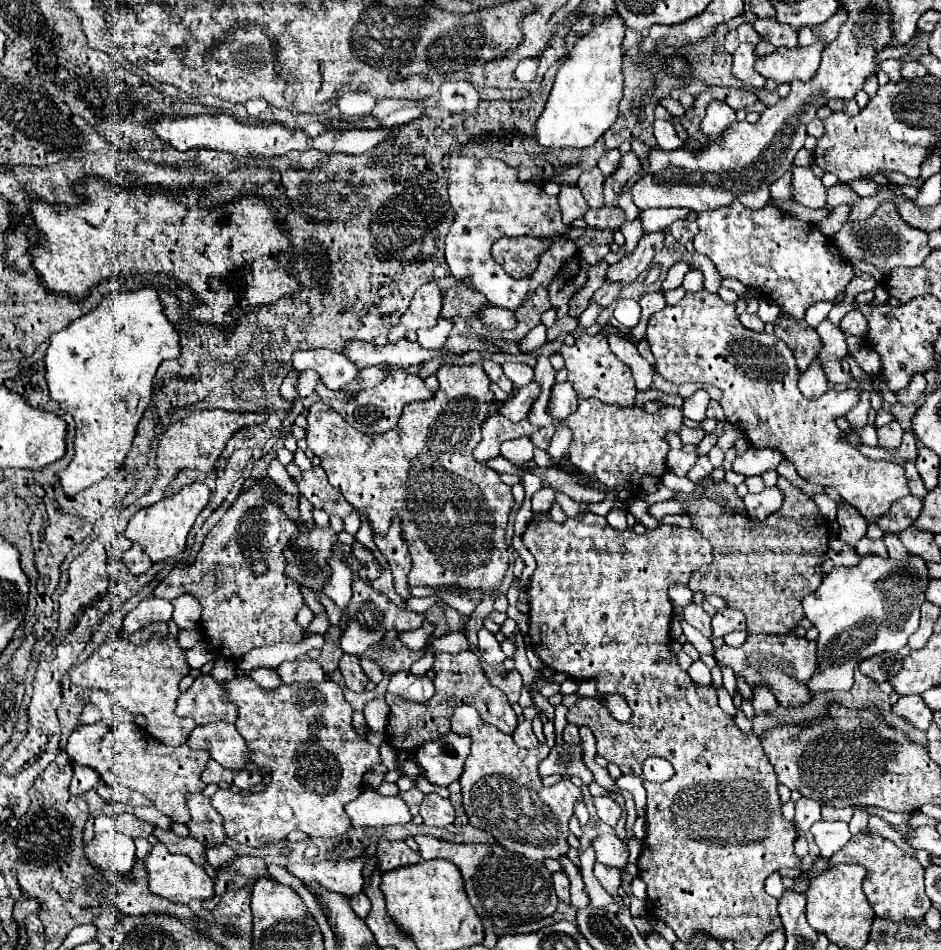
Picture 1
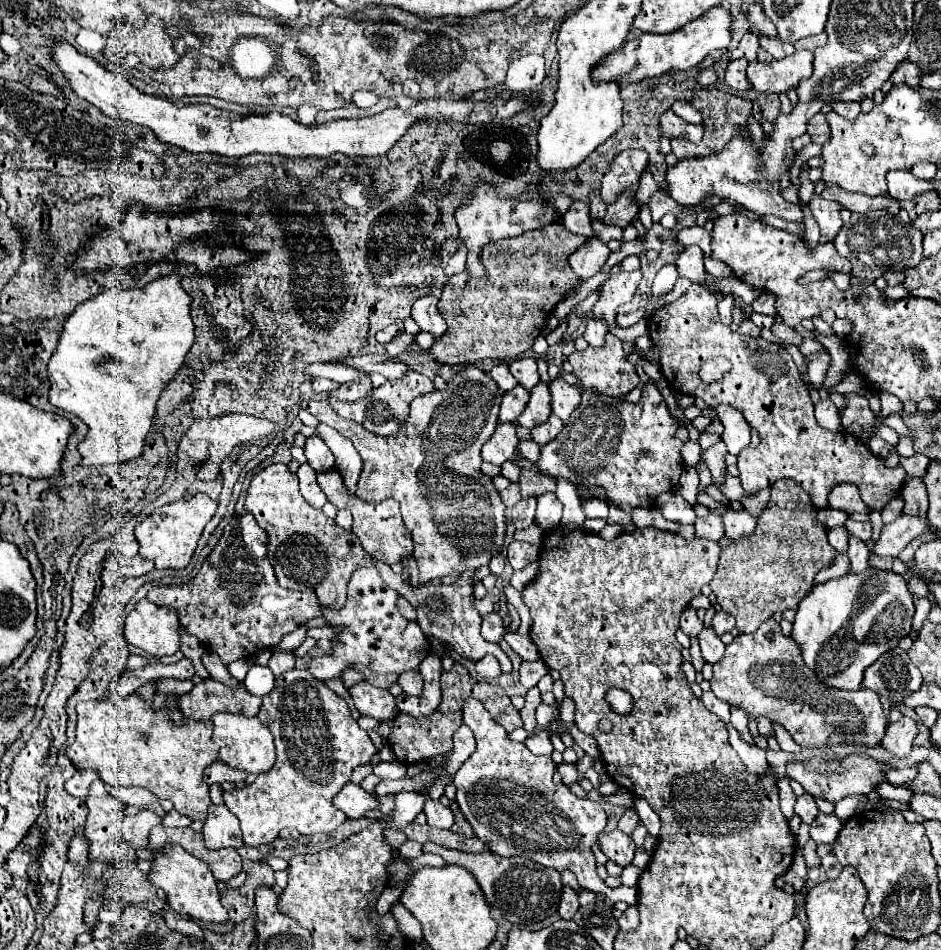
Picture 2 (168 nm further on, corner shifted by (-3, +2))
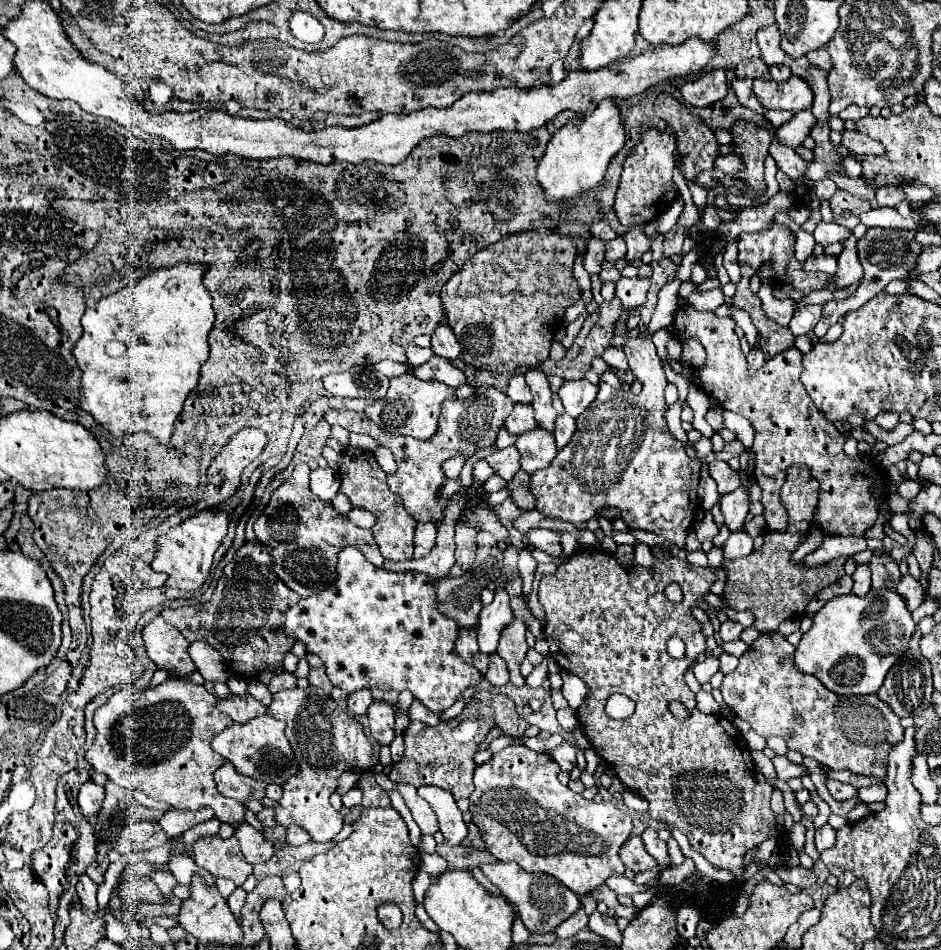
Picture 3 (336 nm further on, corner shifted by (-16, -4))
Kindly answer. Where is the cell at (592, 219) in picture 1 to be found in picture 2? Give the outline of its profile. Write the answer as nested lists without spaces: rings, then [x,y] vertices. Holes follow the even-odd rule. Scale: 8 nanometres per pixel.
[[[595,219],[595,221],[591,223],[591,227],[593,227],[595,235],[597,235],[599,239],[603,239],[605,243],[611,241],[611,239],[621,239],[621,235],[623,235],[623,229],[621,229],[621,227],[611,227],[611,225],[603,223],[601,219]]]

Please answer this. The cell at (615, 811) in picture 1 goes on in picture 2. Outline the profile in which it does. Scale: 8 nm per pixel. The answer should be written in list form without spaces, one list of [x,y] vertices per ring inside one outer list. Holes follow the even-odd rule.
[[[625,809],[625,813],[621,815],[621,819],[619,819],[619,823],[617,823],[617,829],[619,831],[623,831],[623,833],[627,833],[627,835],[631,835],[631,831],[635,829],[635,825],[637,825],[637,813],[633,811],[633,809]]]

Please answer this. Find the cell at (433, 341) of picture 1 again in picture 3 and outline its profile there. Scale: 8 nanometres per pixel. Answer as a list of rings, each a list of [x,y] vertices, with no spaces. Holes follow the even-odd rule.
[[[410,343],[410,345],[408,345],[408,351],[406,351],[406,357],[408,357],[408,363],[410,363],[410,365],[418,365],[418,363],[422,365],[422,363],[426,363],[432,355],[434,355],[432,349],[422,349],[422,347],[414,345],[414,343]]]

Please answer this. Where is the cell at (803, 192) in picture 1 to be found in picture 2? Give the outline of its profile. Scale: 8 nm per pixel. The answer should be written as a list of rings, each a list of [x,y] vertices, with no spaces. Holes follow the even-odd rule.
[[[813,193],[811,201],[809,201],[809,209],[813,211],[813,217],[815,217],[815,221],[819,223],[821,233],[823,233],[825,237],[829,237],[829,241],[833,241],[835,235],[837,235],[837,231],[839,231],[841,225],[843,225],[841,217],[839,217],[841,205],[835,203],[835,201],[825,201],[821,195]]]

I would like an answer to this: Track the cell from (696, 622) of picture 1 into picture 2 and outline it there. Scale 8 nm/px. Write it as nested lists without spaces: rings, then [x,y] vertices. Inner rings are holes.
[[[703,627],[701,633],[697,635],[697,639],[699,639],[699,645],[701,645],[701,651],[703,651],[705,661],[717,663],[717,661],[723,659],[725,645],[719,639],[719,635],[715,635],[715,629],[713,627]]]

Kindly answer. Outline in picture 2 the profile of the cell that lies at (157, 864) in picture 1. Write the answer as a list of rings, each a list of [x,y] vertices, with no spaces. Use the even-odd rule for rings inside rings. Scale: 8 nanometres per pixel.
[[[167,843],[165,847],[159,847],[157,853],[153,853],[151,859],[151,873],[147,875],[149,881],[157,887],[161,887],[167,893],[167,903],[171,909],[175,909],[181,915],[189,915],[193,919],[205,919],[213,923],[225,923],[227,921],[227,909],[223,909],[219,901],[219,889],[217,881],[211,875],[211,869],[201,859],[193,857],[181,847],[175,847],[173,843]]]

